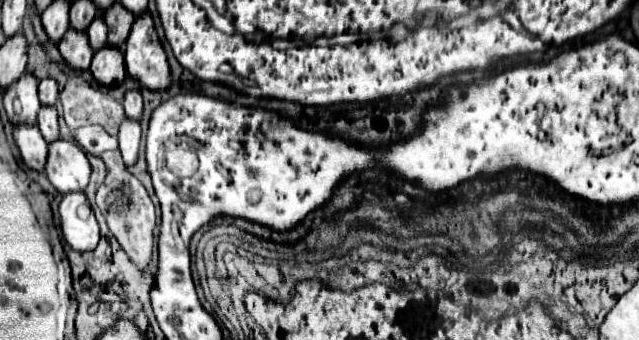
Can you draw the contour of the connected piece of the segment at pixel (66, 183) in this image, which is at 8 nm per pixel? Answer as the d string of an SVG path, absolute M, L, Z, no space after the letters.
M57 138L55 142L49 144L45 174L49 182L61 194L65 194L71 190L83 190L87 186L91 166L77 144Z

